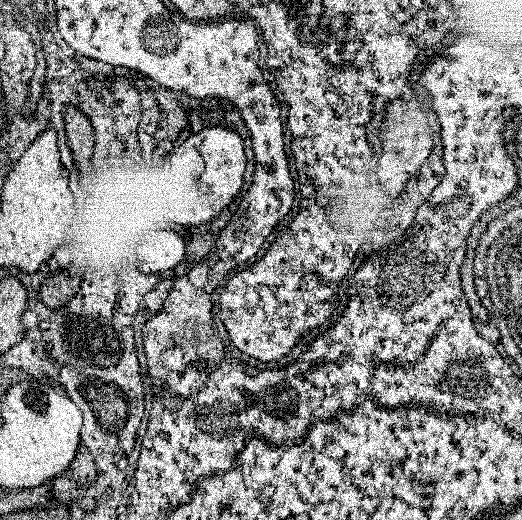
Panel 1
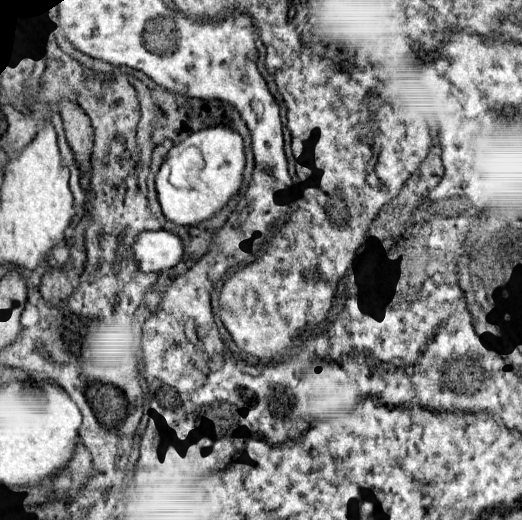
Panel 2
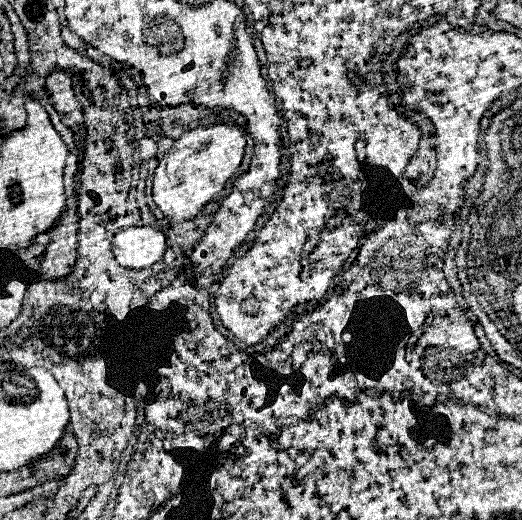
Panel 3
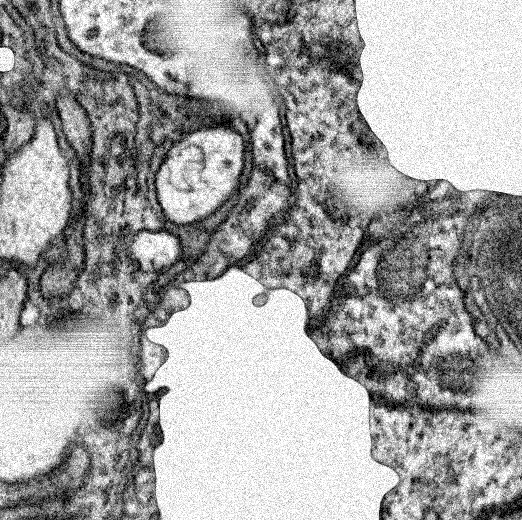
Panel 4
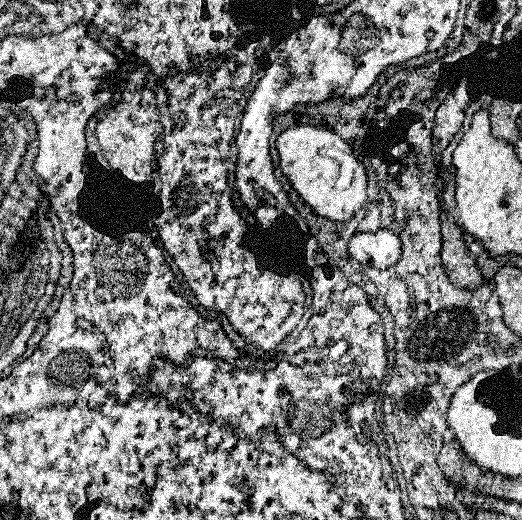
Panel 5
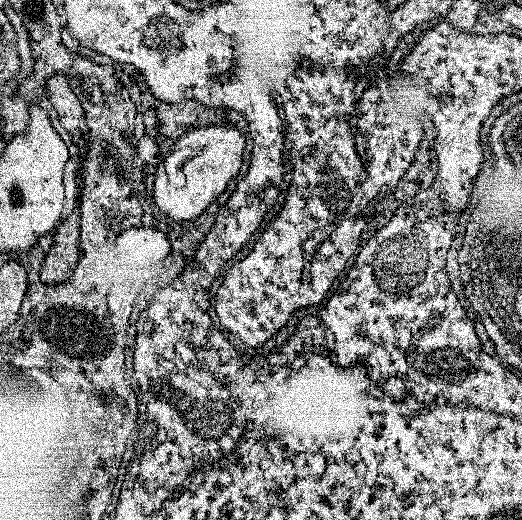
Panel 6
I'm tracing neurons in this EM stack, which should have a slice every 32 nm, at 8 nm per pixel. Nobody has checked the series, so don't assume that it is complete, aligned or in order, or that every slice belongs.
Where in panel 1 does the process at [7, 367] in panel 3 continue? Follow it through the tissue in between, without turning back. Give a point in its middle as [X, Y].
[41, 430]

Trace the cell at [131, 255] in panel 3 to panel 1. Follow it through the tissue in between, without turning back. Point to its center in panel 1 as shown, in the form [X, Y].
[159, 251]

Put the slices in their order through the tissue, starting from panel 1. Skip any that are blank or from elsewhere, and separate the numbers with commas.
1, 2, 4, 5, 6, 3

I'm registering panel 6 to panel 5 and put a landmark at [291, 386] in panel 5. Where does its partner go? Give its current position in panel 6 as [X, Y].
[230, 386]

